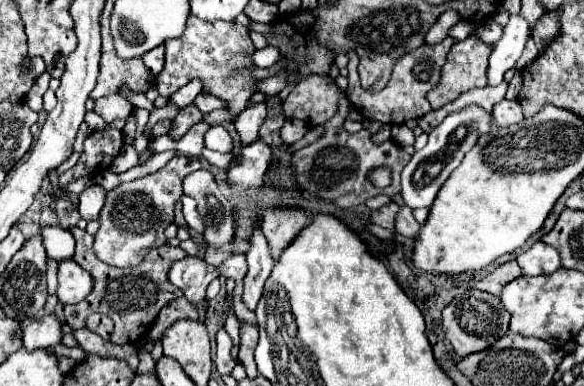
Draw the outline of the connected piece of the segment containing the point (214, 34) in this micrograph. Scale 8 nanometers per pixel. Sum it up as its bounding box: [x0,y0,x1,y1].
[155,16,257,120]

